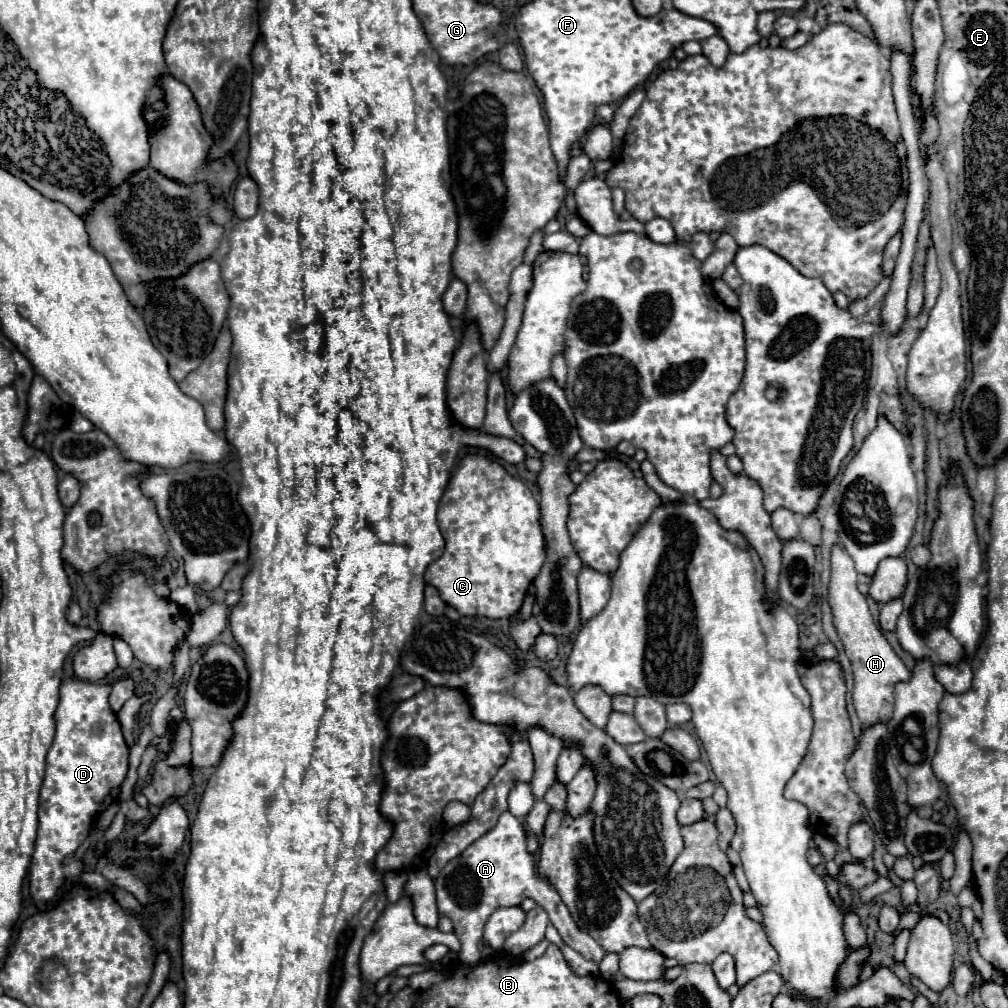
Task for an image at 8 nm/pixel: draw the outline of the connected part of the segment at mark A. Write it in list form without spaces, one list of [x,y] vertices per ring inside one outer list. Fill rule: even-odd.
[[[504,811],[500,815],[500,821],[494,829],[490,829],[486,835],[482,835],[478,841],[474,841],[462,855],[452,859],[436,877],[436,901],[438,901],[438,913],[448,917],[454,923],[454,933],[458,935],[461,943],[459,952],[460,961],[472,966],[480,961],[480,939],[482,929],[488,921],[488,917],[498,907],[512,907],[520,905],[522,899],[532,897],[536,899],[544,911],[548,913],[552,925],[558,929],[562,941],[584,955],[590,961],[600,961],[604,957],[604,949],[586,933],[582,931],[568,907],[562,903],[558,891],[550,885],[546,885],[542,879],[534,873],[534,861],[526,853],[526,833],[522,829],[520,819],[516,819],[512,813]]]

